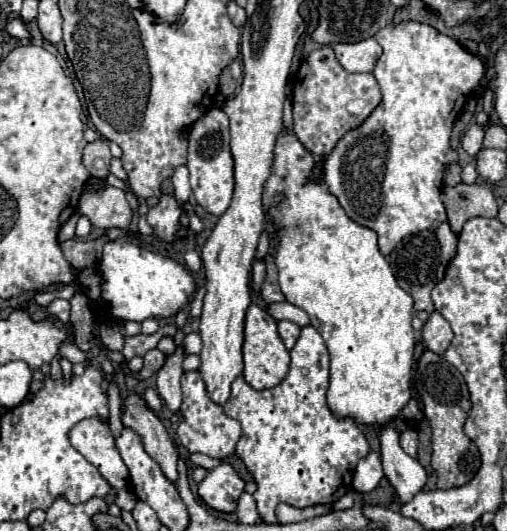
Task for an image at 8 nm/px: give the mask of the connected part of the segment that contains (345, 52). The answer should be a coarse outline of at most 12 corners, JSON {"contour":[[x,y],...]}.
{"contour":[[375,38],[337,42],[347,72],[371,72],[381,54]]}

